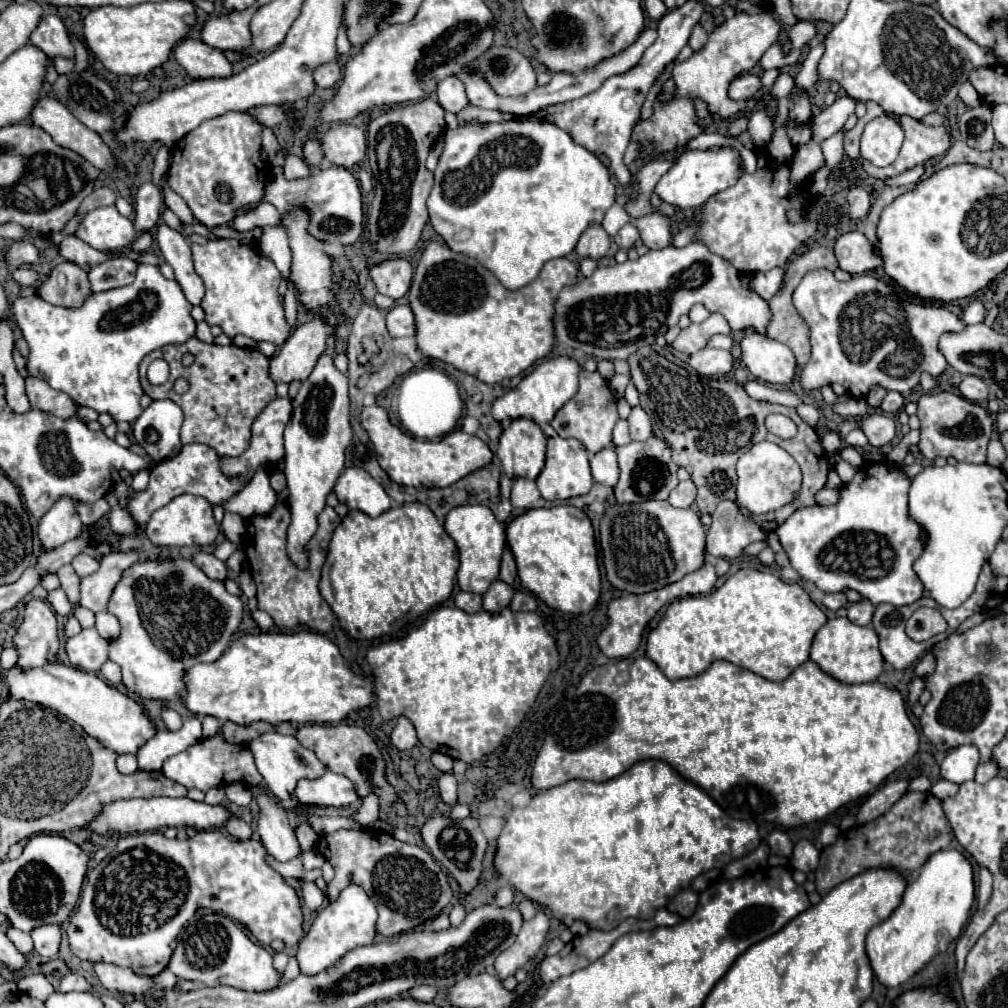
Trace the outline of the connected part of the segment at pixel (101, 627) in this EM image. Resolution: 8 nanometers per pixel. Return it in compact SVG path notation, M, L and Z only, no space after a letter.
M99 612L97 614L97 624L95 624L97 632L105 638L105 640L113 640L119 634L119 622L117 618L113 618L113 614L109 612Z

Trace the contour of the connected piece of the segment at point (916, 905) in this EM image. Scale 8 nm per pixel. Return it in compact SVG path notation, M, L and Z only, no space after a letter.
M949 848L933 854L919 876L907 884L901 906L867 934L867 956L877 980L887 988L895 988L907 982L937 952L947 950L969 918L973 890L973 868L961 852Z

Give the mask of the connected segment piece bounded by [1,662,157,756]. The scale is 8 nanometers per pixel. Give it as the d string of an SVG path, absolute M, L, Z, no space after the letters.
M47 662L41 668L21 668L13 666L1 674L1 682L7 688L9 698L29 700L33 704L55 710L79 724L89 736L93 736L101 746L121 754L137 754L137 750L155 734L155 722L143 704L135 702L127 694L109 686L103 678L93 672L85 672L61 662Z

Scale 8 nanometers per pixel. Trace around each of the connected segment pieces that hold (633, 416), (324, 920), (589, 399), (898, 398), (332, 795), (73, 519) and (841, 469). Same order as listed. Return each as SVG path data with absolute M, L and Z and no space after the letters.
M635 406L627 418L629 422L629 432L631 432L631 440L645 440L653 436L653 426L651 420L647 416L647 412L641 406Z
M351 884L345 890L341 890L337 900L331 900L325 908L319 910L317 918L313 920L309 932L299 940L299 950L297 950L297 960L301 974L305 976L315 976L333 962L337 962L345 952L357 948L357 946L369 946L375 942L377 934L377 910L371 902L371 898L361 890L361 886Z
M585 372L579 374L579 390L577 394L555 414L551 426L561 438L575 438L579 440L591 454L597 450L611 446L611 432L615 422L619 420L617 414L617 400L609 388L609 382L599 372Z
M887 392L887 396L883 398L883 402L881 402L881 410L883 412L891 412L891 414L897 414L899 410L901 410L901 406L903 406L903 396L899 394L899 392Z
M327 770L321 778L313 782L299 782L295 790L295 798L299 802L317 802L319 806L353 806L361 800L355 784L343 774L335 774Z
M61 498L41 520L39 520L39 542L41 550L49 552L65 542L73 540L81 532L81 520L75 512L75 504L69 498Z
M837 458L835 470L837 470L837 474L841 476L843 484L845 484L845 482L849 482L849 480L853 478L853 474L855 474L855 468L853 468L853 466L851 466L847 460L843 460L843 458Z

